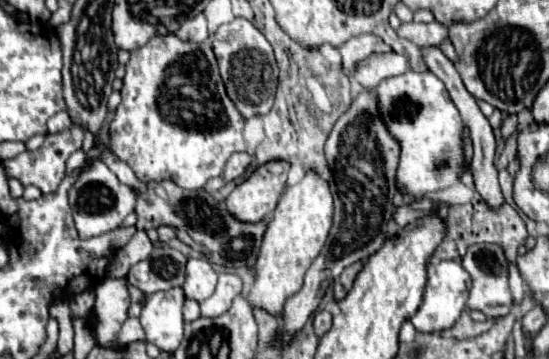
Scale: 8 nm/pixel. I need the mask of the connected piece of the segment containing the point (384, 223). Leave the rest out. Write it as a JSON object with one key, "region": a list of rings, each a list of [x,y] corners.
{"region":[[[364,89],[354,97],[350,109],[334,123],[324,155],[334,177],[334,187],[330,187],[334,197],[334,225],[324,249],[310,265],[302,289],[288,297],[284,305],[284,333],[280,335],[282,341],[288,341],[304,327],[334,277],[338,277],[348,265],[372,257],[388,237],[388,221],[394,213],[392,199],[398,191],[396,169],[400,159],[400,143],[390,133],[382,117],[376,91]]]}

